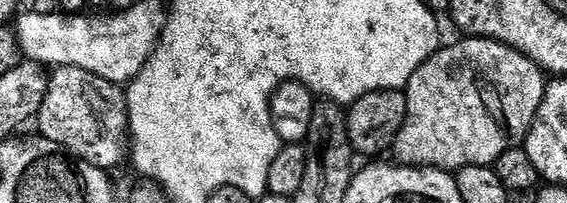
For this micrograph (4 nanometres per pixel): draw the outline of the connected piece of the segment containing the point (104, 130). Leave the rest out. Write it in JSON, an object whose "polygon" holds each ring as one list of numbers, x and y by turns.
{"polygon":[[59,66,50,74,50,90,44,96,44,104,38,110,36,125,39,135,55,141,58,147,70,151,80,160,101,170,113,171,113,166,120,165,125,154,127,157,130,115,126,113,126,95,123,87,92,72,84,72,84,68]]}

